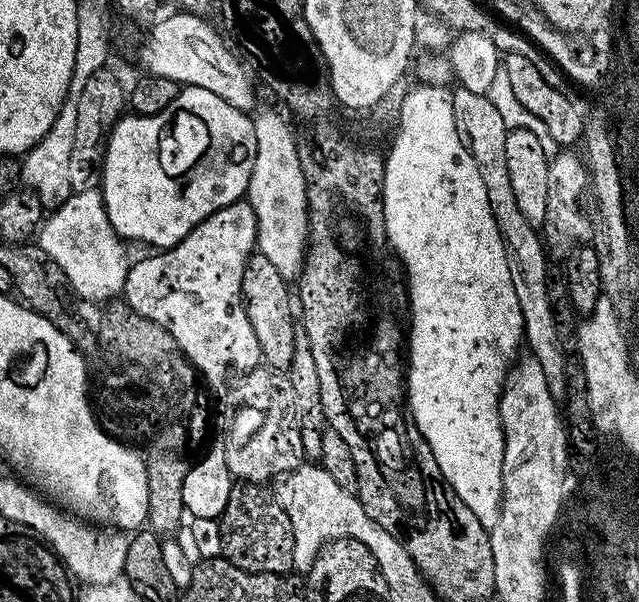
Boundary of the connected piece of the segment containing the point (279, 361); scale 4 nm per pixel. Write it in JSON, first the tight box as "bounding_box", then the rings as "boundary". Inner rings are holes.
{"bounding_box":[240,250,298,370],"boundary":[[[258,250],[249,256],[242,270],[242,286],[240,296],[244,299],[246,318],[250,318],[250,327],[254,329],[254,338],[258,338],[260,359],[268,368],[287,370],[294,353],[294,336],[298,320],[292,317],[294,312],[294,296],[288,293],[289,281],[284,275]]]}

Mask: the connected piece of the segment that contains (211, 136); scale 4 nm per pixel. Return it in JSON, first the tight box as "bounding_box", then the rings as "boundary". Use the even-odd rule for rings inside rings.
{"bounding_box":[102,87,256,250],"boundary":[[[181,87],[178,98],[162,110],[162,114],[153,116],[138,116],[135,114],[125,114],[120,121],[112,127],[112,132],[108,136],[108,145],[104,151],[104,163],[102,165],[102,193],[106,214],[109,216],[110,226],[124,242],[130,240],[141,240],[144,244],[149,244],[149,249],[163,250],[172,248],[186,234],[190,234],[192,228],[197,228],[210,214],[214,214],[219,208],[225,208],[241,199],[247,193],[248,183],[252,177],[254,164],[256,162],[256,126],[251,115],[242,108],[235,108],[230,102],[218,98],[218,94],[210,94],[210,90],[201,88]]]}

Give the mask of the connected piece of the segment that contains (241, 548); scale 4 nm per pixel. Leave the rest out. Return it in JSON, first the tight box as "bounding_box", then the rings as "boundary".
{"bounding_box":[220,483,294,574],"boundary":[[[233,483],[226,510],[220,515],[220,548],[225,560],[247,572],[258,574],[291,573],[294,562],[294,530],[279,500],[259,483]]]}

